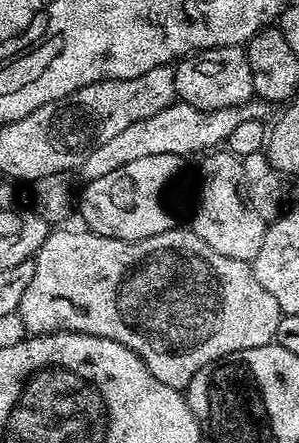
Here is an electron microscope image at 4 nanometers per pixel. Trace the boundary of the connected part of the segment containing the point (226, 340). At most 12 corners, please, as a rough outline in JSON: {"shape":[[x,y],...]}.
{"shape":[[193,229],[51,230],[16,312],[189,388],[274,342],[250,263]]}

